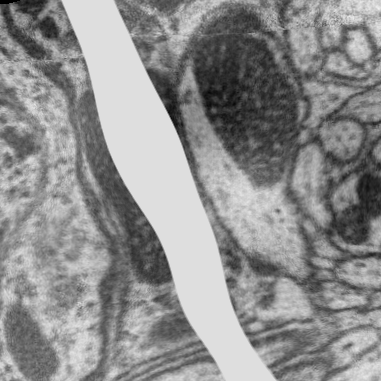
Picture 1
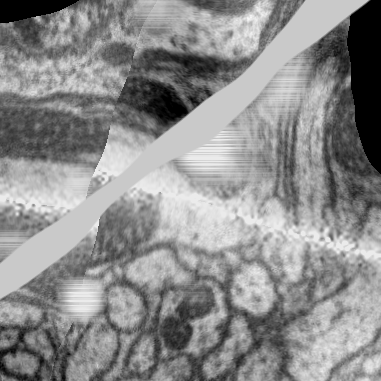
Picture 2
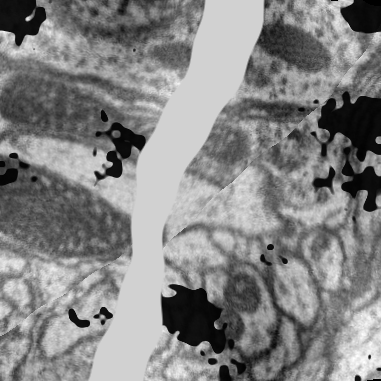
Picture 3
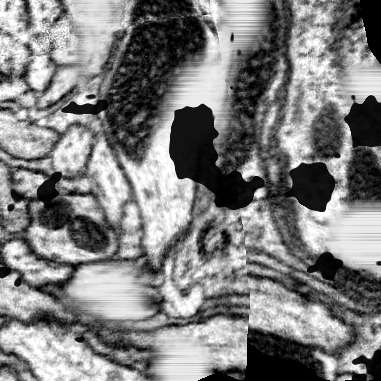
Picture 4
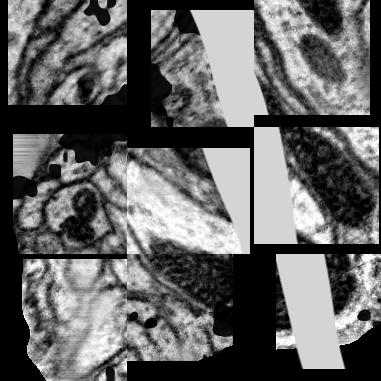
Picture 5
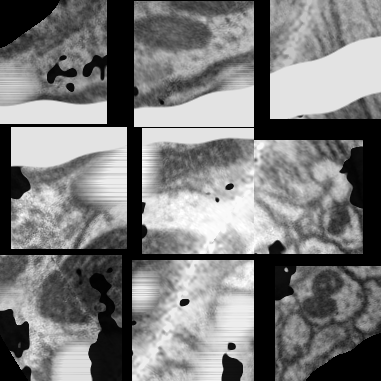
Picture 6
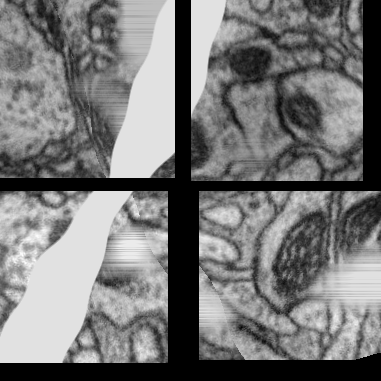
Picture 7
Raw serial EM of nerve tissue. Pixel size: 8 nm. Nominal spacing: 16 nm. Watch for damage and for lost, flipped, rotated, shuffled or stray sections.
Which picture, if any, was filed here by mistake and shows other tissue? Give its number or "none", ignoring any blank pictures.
7

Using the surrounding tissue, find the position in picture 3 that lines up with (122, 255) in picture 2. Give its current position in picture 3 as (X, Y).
(104, 254)

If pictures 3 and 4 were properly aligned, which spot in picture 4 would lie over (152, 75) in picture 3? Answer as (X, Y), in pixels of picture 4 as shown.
(304, 111)

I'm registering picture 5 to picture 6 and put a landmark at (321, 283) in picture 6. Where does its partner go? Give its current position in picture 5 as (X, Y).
(90, 207)

